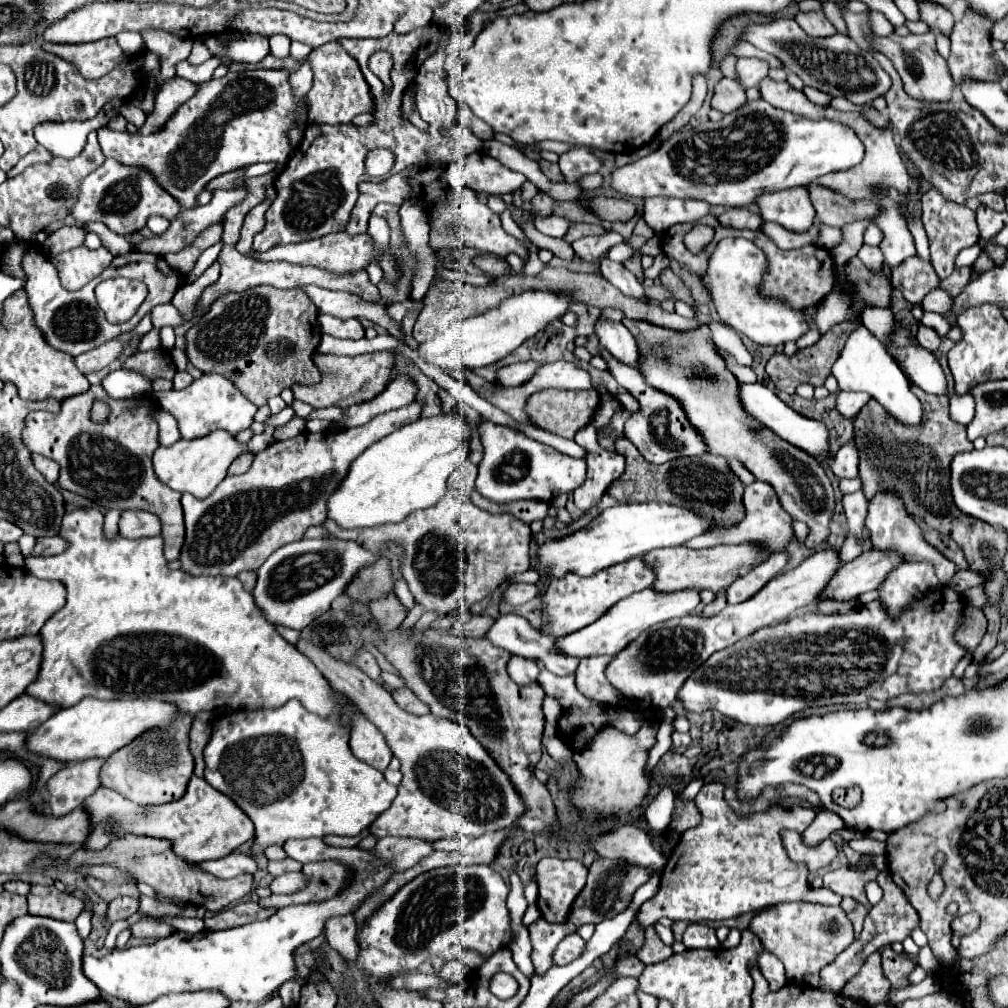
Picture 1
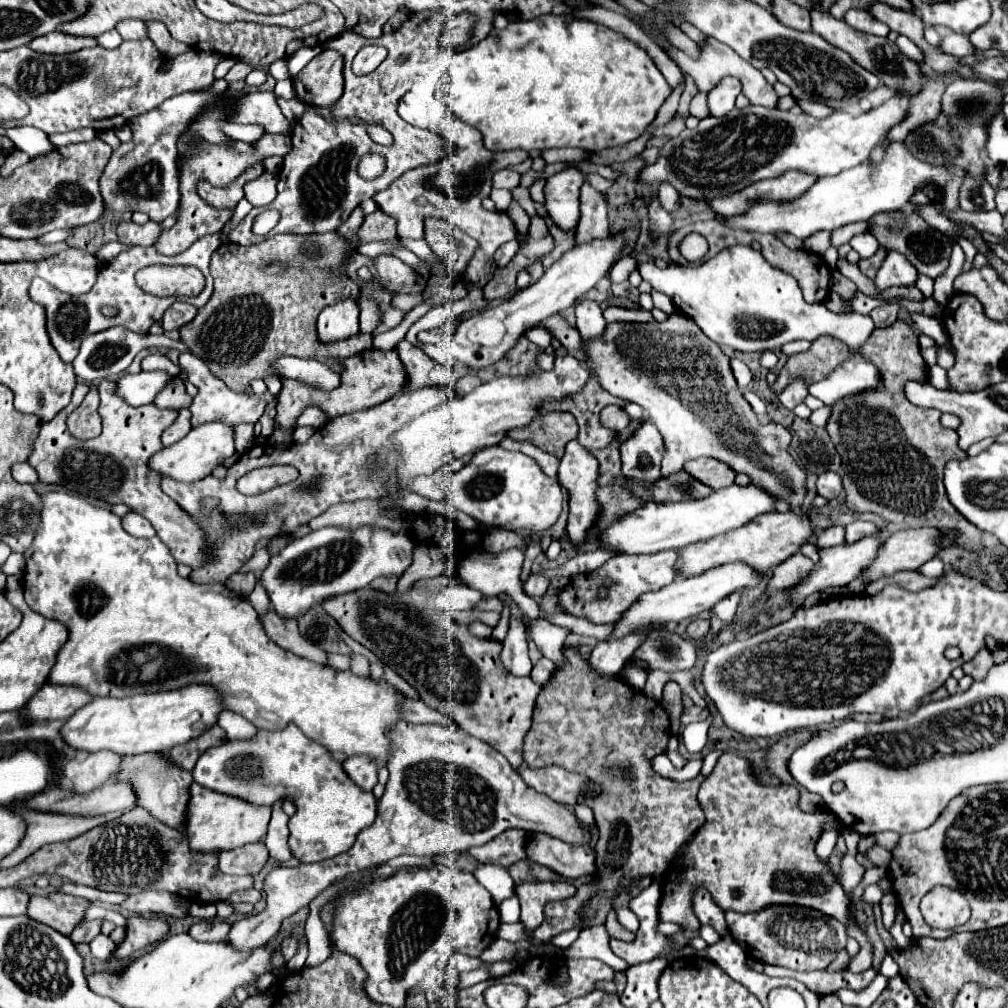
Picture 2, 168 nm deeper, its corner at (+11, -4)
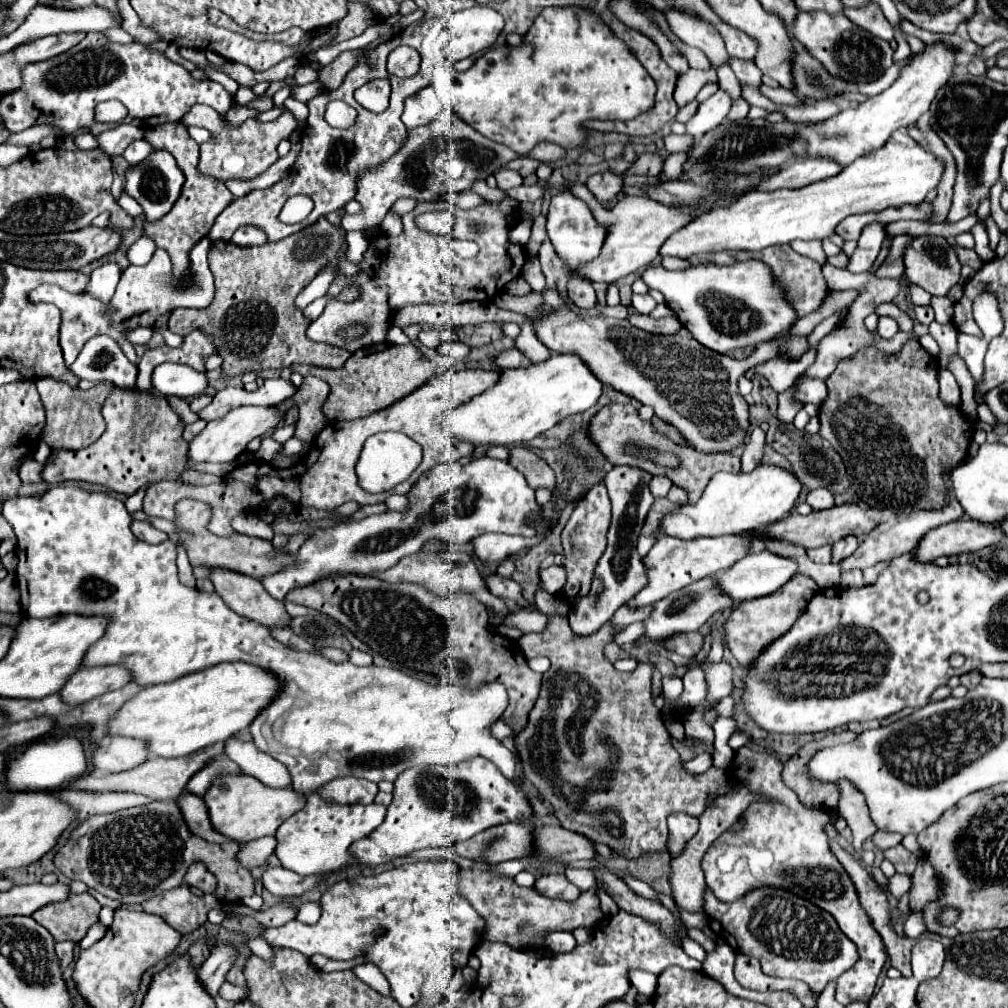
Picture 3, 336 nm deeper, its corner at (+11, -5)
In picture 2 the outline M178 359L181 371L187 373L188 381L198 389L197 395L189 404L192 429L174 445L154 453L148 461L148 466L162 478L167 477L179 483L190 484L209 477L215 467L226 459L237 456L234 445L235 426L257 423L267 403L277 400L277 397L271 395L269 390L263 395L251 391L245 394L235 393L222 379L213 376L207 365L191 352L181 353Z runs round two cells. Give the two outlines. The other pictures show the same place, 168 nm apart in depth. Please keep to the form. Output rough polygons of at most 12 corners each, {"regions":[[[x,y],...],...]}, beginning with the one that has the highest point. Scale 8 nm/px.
{"regions":[[[191,352],[181,371],[198,389],[189,404],[192,427],[213,421],[234,428],[254,424],[267,403],[263,395],[231,391]],[[192,427],[154,453],[148,466],[190,484],[237,456],[234,427]]]}

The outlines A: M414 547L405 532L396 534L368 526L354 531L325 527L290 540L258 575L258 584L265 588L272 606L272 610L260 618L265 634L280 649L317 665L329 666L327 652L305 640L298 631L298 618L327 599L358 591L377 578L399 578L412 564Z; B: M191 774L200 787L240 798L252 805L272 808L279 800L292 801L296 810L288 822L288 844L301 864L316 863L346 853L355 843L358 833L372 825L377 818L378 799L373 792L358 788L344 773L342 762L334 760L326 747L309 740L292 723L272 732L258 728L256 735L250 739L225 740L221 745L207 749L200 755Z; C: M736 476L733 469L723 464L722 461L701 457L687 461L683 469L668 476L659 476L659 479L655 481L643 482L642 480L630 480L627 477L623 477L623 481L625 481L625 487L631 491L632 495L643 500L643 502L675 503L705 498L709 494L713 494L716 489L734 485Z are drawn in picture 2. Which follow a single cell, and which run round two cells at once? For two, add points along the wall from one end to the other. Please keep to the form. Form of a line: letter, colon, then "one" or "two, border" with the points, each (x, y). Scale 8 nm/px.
A: two, border (271, 610), (285, 618), (297, 620)
B: one
C: two, border (683, 468), (698, 480), (713, 490)

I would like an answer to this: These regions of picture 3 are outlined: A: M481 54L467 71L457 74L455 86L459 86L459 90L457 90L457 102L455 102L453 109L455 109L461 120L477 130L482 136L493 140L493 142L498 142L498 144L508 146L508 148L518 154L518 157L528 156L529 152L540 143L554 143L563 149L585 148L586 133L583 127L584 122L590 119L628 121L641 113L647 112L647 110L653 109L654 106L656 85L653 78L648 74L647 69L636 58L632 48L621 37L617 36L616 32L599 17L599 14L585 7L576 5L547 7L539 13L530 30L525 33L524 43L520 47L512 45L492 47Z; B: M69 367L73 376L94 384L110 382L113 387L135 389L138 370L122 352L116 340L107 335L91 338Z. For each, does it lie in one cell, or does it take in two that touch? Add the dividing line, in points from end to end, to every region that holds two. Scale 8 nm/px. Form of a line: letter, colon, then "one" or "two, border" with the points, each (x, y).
A: one
B: one

